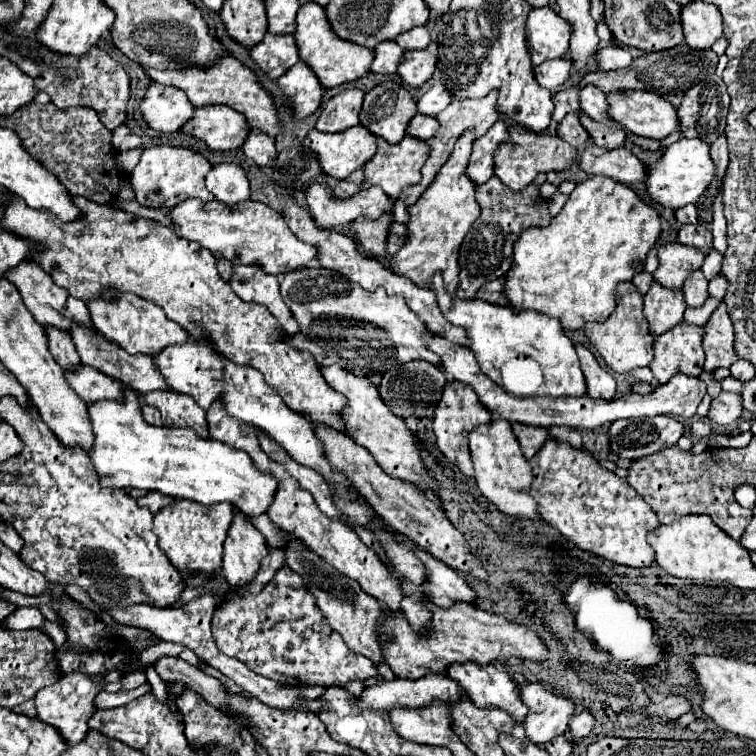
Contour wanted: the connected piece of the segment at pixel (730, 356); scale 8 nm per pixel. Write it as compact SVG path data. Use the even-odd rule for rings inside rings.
M720 304L704 324L702 348L706 352L706 372L716 368L730 368L738 360L734 352L734 328L724 304Z

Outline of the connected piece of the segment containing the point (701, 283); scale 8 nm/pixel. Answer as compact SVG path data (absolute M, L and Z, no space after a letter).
M700 270L692 272L686 282L682 284L682 294L684 294L684 300L688 306L702 306L704 300L708 298L708 280L704 278L704 274Z

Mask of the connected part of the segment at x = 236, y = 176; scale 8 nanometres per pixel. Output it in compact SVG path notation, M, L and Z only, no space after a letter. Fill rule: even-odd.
M222 162L216 164L206 174L206 188L216 196L216 200L234 206L250 196L250 184L244 170L238 164Z

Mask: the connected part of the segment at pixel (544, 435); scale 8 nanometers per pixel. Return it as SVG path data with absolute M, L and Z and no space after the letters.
M512 424L512 430L520 442L520 448L524 452L524 458L530 460L548 440L548 430L546 428L536 428L536 426L526 426L526 424Z

